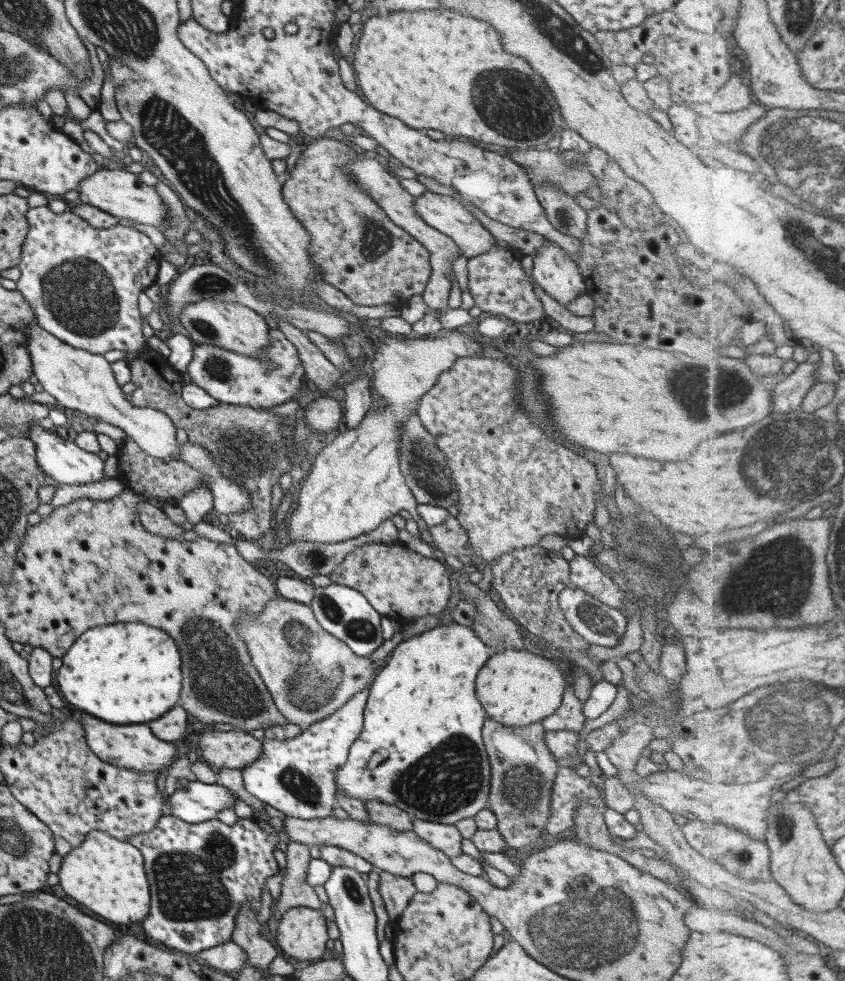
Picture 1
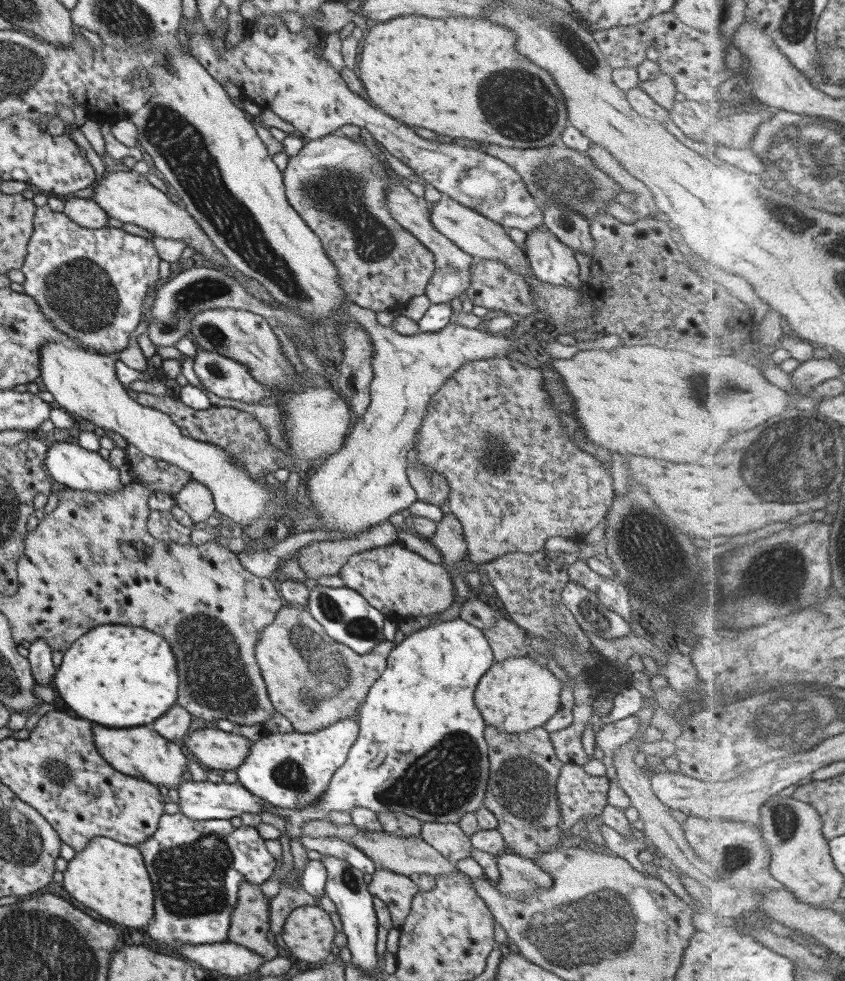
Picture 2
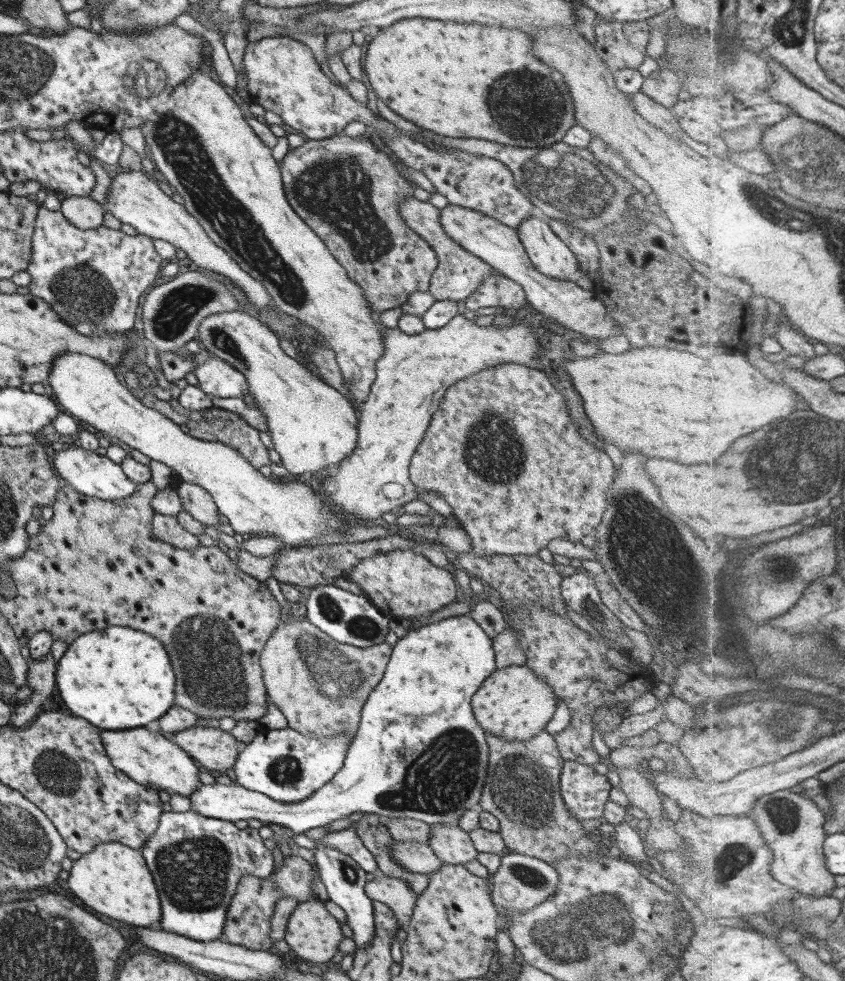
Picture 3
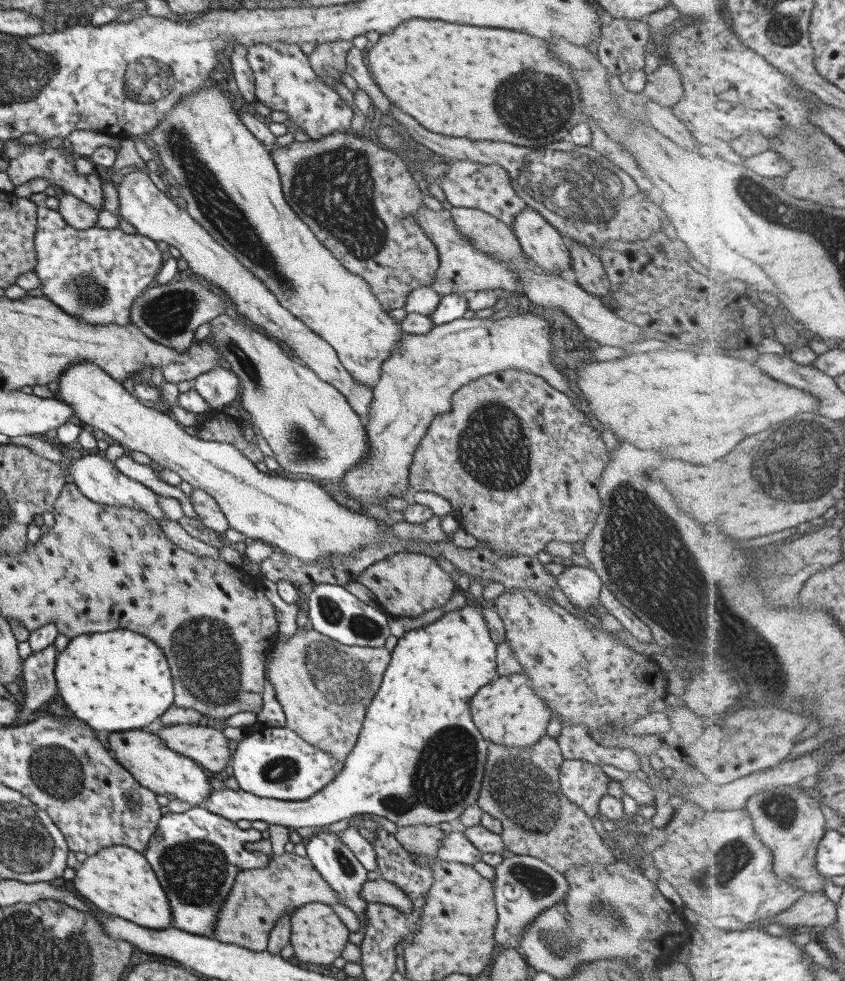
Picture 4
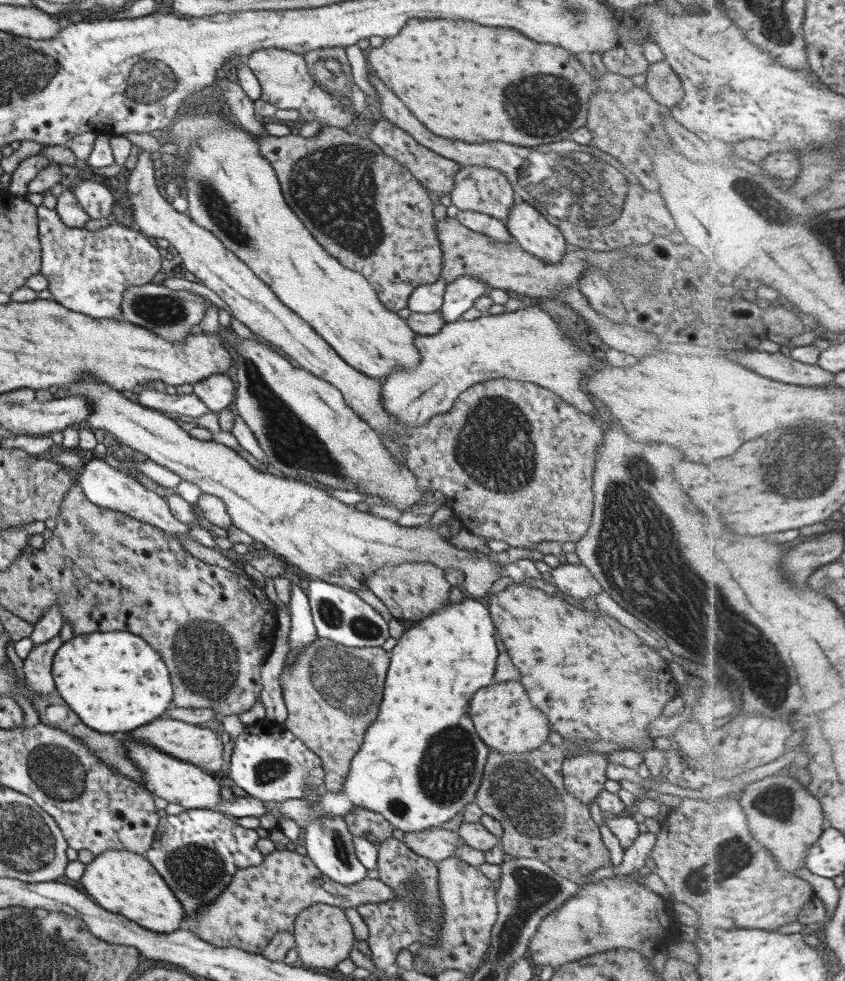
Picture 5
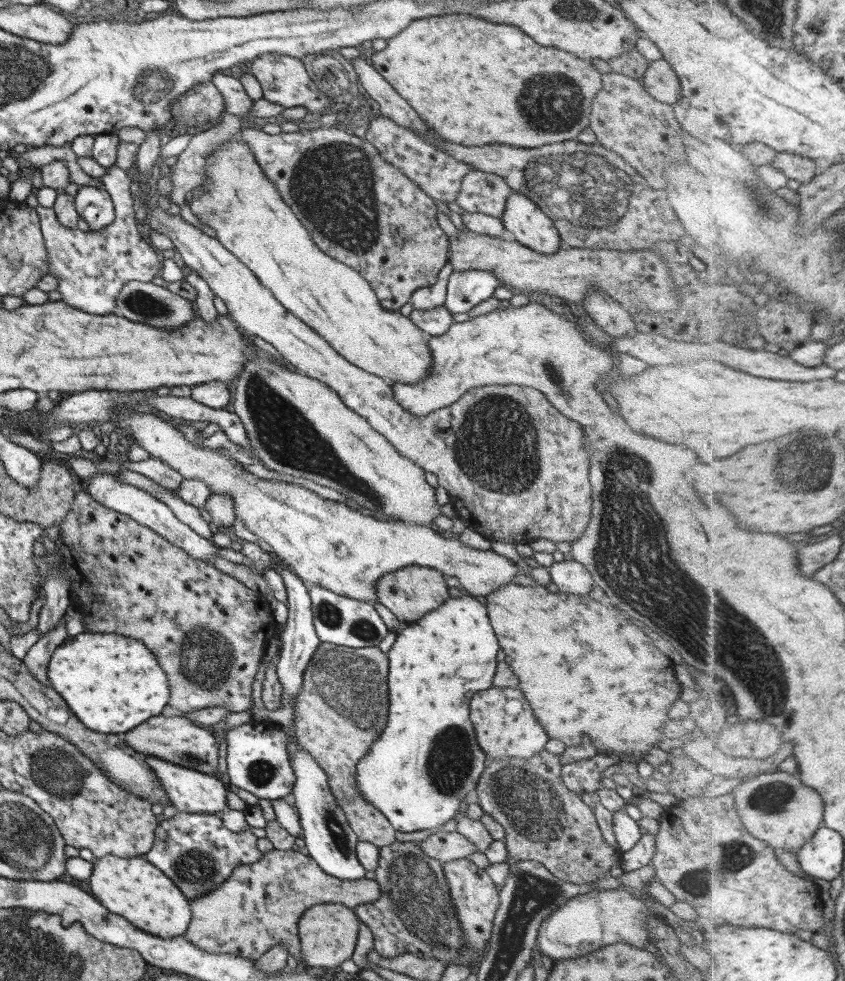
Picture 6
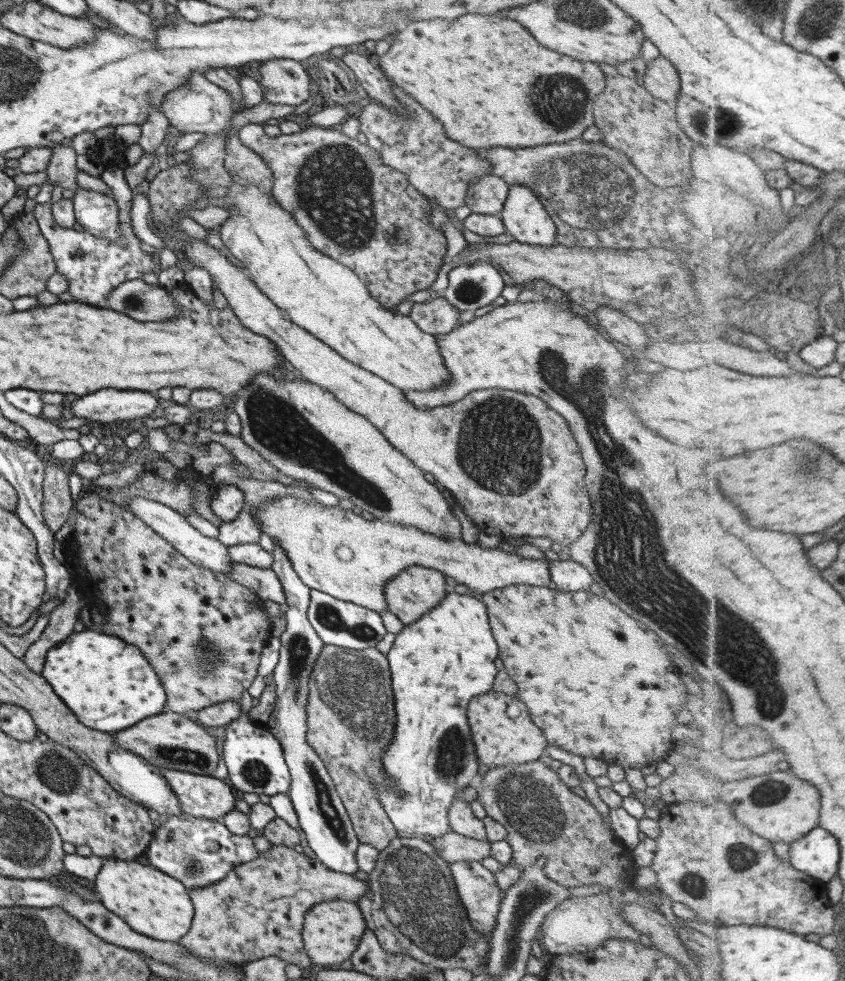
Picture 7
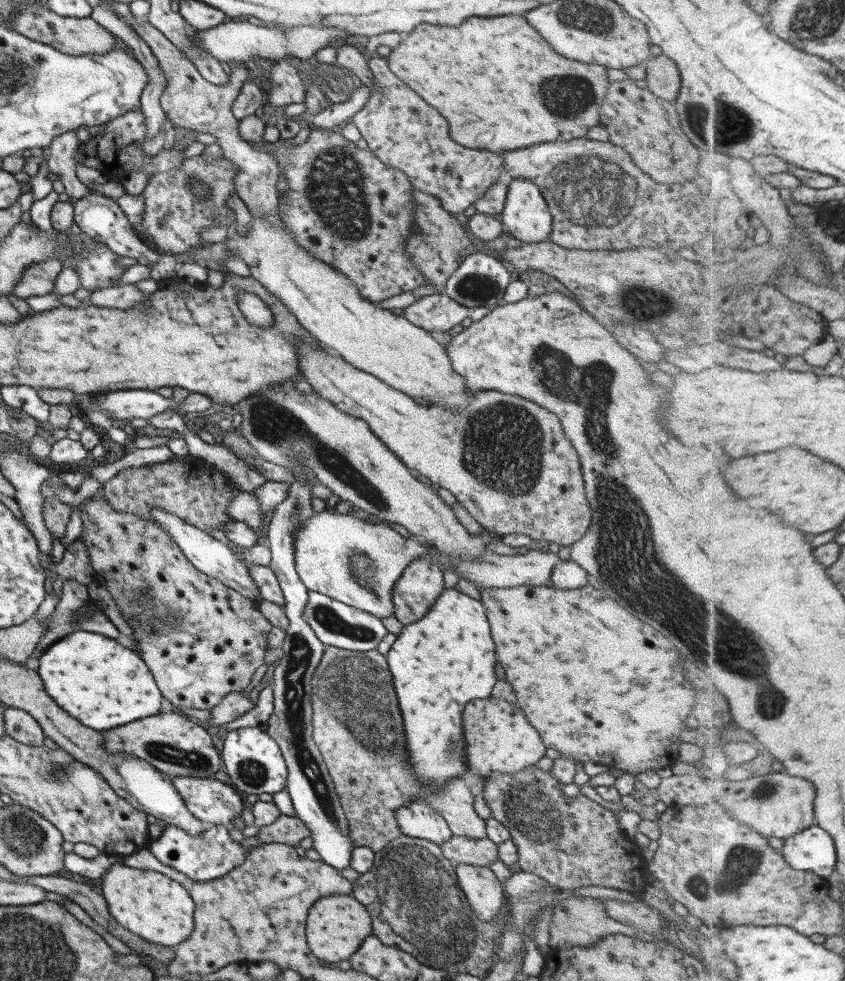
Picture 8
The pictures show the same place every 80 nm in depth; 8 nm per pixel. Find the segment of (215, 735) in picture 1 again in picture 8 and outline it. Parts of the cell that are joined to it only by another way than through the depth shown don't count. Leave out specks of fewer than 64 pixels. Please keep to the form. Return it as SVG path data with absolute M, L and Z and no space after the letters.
M169 710L167 714L147 716L119 728L111 728L103 734L102 747L109 754L127 754L148 762L159 772L170 778L174 776L192 776L193 778L212 777L222 769L222 760L215 751L209 731L191 723L184 714Z

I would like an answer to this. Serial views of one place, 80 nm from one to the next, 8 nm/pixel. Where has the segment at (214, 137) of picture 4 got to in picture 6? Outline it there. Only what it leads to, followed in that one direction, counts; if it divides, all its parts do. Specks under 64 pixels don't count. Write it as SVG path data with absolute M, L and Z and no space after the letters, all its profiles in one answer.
M234 136L210 156L207 181L200 185L207 191L192 199L189 209L200 223L215 230L217 242L243 263L287 312L316 332L347 362L390 383L415 384L428 376L432 363L427 348L430 335L398 311L381 308L369 283L355 269L327 256L315 246L306 228L280 199L273 183L264 175L241 138Z

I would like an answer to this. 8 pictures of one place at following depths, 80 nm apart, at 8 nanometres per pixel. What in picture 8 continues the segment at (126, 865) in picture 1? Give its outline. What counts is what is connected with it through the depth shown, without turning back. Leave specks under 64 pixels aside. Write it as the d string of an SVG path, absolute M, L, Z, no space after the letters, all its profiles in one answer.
M122 861L114 862L103 877L101 892L109 914L125 930L153 944L174 948L187 940L194 929L194 902L187 886L153 870L129 868Z

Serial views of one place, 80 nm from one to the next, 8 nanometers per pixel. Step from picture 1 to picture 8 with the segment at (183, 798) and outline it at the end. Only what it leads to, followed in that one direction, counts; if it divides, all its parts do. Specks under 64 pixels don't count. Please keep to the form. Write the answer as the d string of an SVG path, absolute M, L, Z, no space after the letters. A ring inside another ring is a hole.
M447 588L427 609L423 618L404 626L384 654L405 726L406 767L425 792L436 793L451 777L461 777L468 771L469 766L464 763L464 740L459 738L459 722L463 706L473 698L487 698L495 684L495 656L489 636L483 605L463 592ZM424 798L400 806L394 813L401 835L408 838L428 840L439 846L452 836L446 822Z

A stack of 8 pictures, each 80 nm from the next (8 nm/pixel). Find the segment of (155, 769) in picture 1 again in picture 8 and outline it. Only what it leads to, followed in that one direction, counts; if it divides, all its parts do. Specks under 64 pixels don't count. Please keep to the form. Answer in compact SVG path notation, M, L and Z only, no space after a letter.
M174 776L171 778L175 790L183 799L185 808L204 824L229 825L234 818L237 818L245 805L239 793L230 785L217 781L213 777L193 778L192 776Z

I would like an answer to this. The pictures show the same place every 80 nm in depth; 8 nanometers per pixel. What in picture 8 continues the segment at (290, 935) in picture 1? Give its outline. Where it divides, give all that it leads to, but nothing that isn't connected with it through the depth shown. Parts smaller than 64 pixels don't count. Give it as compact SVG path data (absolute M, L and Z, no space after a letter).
M333 893L312 902L306 916L304 933L311 954L319 961L348 960L363 939L372 934L371 917L367 909L352 895Z

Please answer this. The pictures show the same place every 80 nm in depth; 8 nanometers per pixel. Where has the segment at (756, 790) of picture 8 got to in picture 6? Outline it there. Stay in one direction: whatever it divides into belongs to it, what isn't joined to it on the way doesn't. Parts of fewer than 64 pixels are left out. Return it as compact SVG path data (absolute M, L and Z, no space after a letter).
M783 771L763 773L746 778L731 793L747 830L775 849L785 849L797 855L807 842L814 839L815 832L824 826L822 794L807 786L797 774Z

